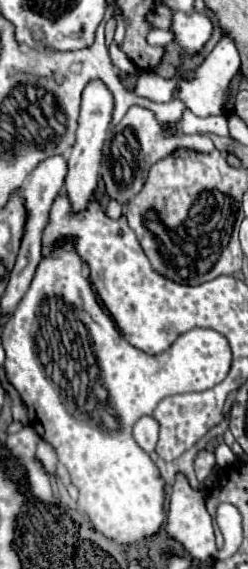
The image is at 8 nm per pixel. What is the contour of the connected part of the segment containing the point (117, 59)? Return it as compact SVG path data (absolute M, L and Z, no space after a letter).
M112 44L112 46L110 46L110 58L112 58L112 64L114 64L120 72L124 72L124 74L130 74L130 72L136 70L134 62L118 48L118 44Z

